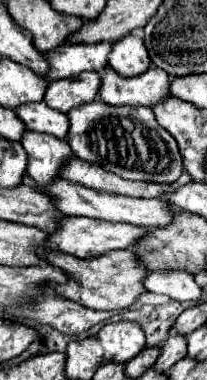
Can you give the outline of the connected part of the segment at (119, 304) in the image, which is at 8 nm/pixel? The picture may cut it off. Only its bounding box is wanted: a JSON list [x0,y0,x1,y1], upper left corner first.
[47,250,147,310]

